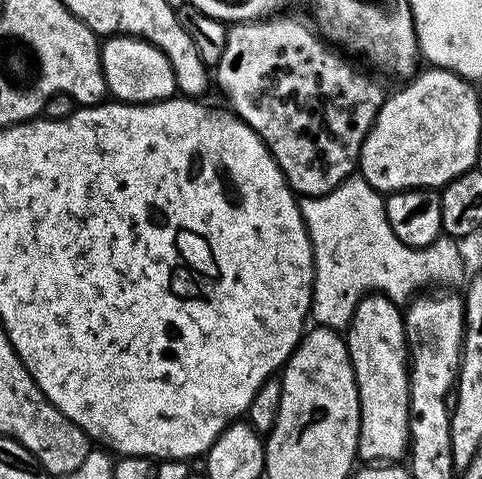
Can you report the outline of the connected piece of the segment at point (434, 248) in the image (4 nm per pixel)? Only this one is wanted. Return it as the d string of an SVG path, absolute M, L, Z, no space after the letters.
M359 174L349 176L325 196L303 197L299 205L312 243L316 271L310 316L319 327L347 329L356 303L366 295L379 294L408 302L418 290L431 289L431 284L452 286L459 276L465 275L455 239L441 238L425 248L411 248L398 242L390 222L386 222L384 196Z

